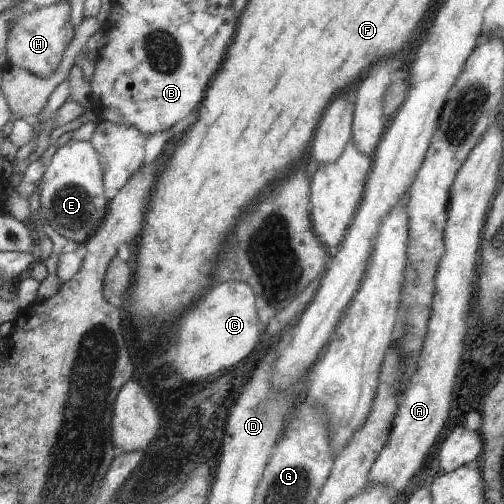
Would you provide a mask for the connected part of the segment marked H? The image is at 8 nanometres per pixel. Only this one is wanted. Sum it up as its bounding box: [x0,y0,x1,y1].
[6,1,75,78]

